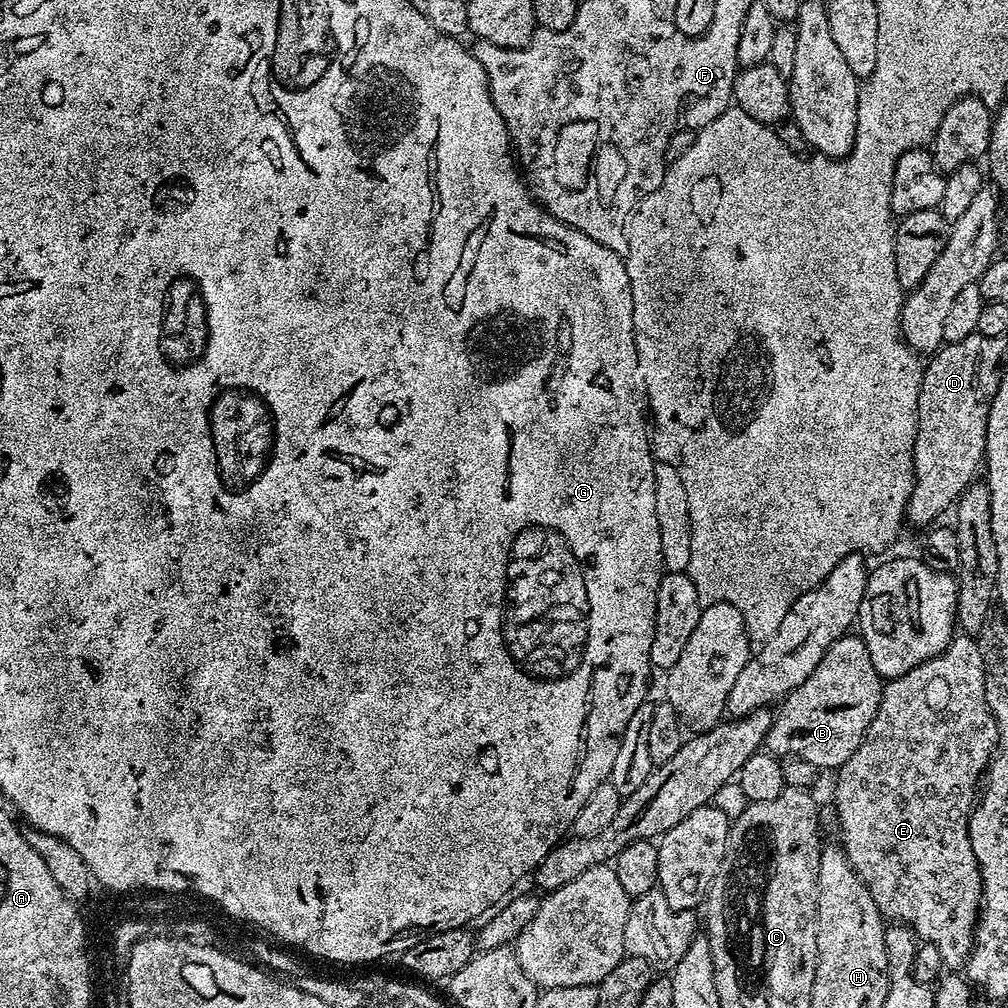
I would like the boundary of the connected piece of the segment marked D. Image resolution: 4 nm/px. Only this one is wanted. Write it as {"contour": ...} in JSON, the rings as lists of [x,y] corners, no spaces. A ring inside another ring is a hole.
{"contour":[[[973,334],[945,343],[931,353],[927,361],[922,386],[918,394],[918,426],[912,455],[914,483],[908,499],[907,519],[916,524],[931,525],[939,521],[944,511],[951,509],[968,485],[977,479],[976,471],[981,471],[986,460],[986,438],[988,437],[988,415],[992,399],[1000,385],[1000,377],[1005,375],[1004,360],[996,356],[995,339],[985,339]]]}

